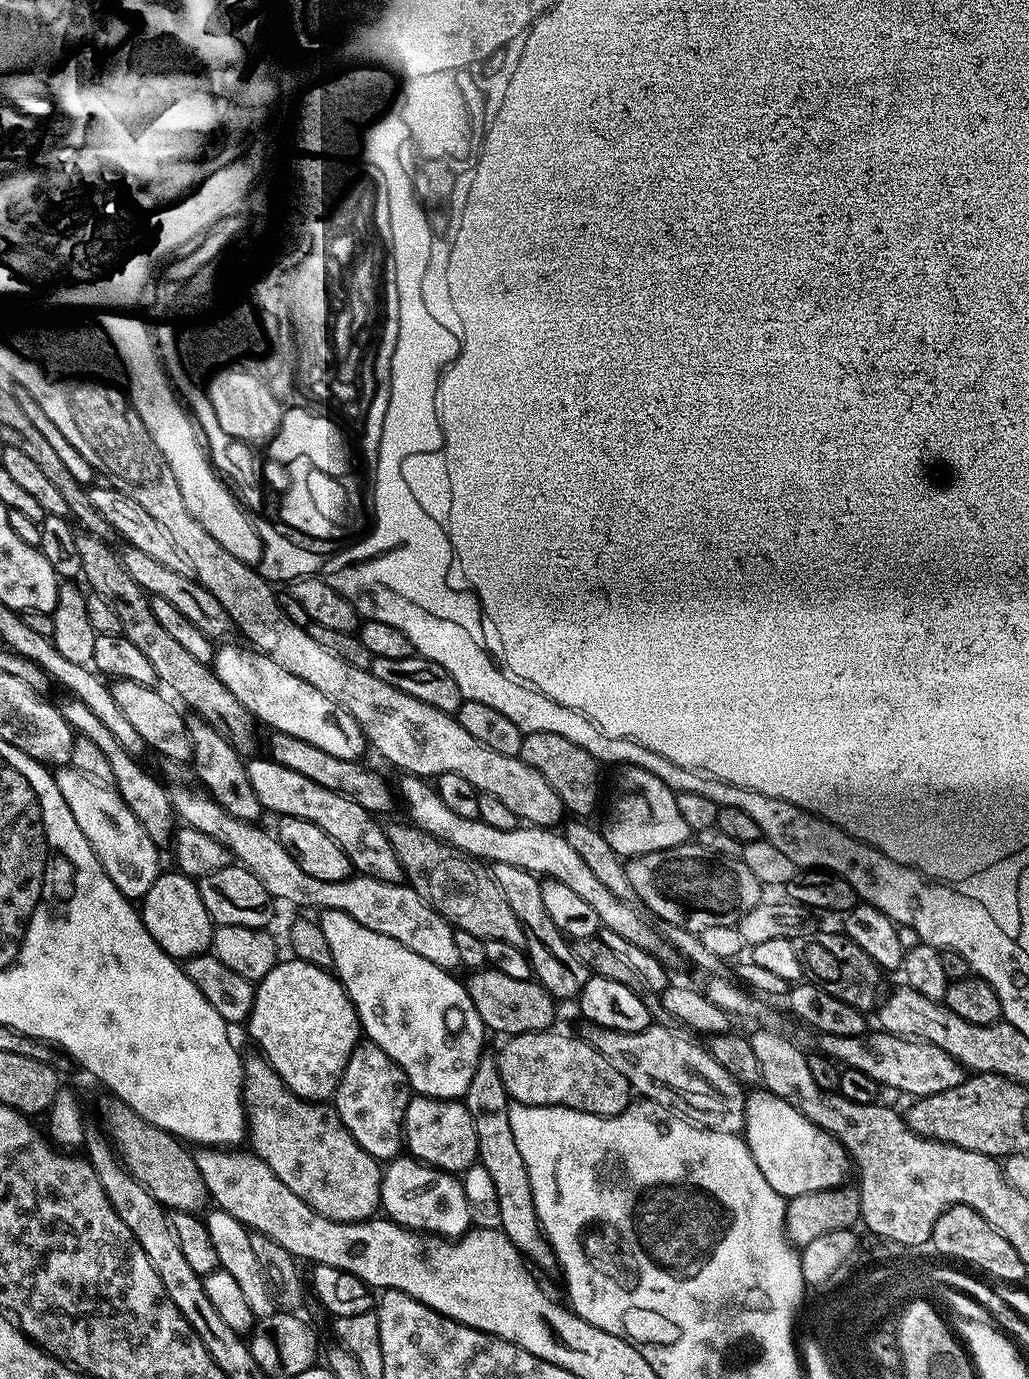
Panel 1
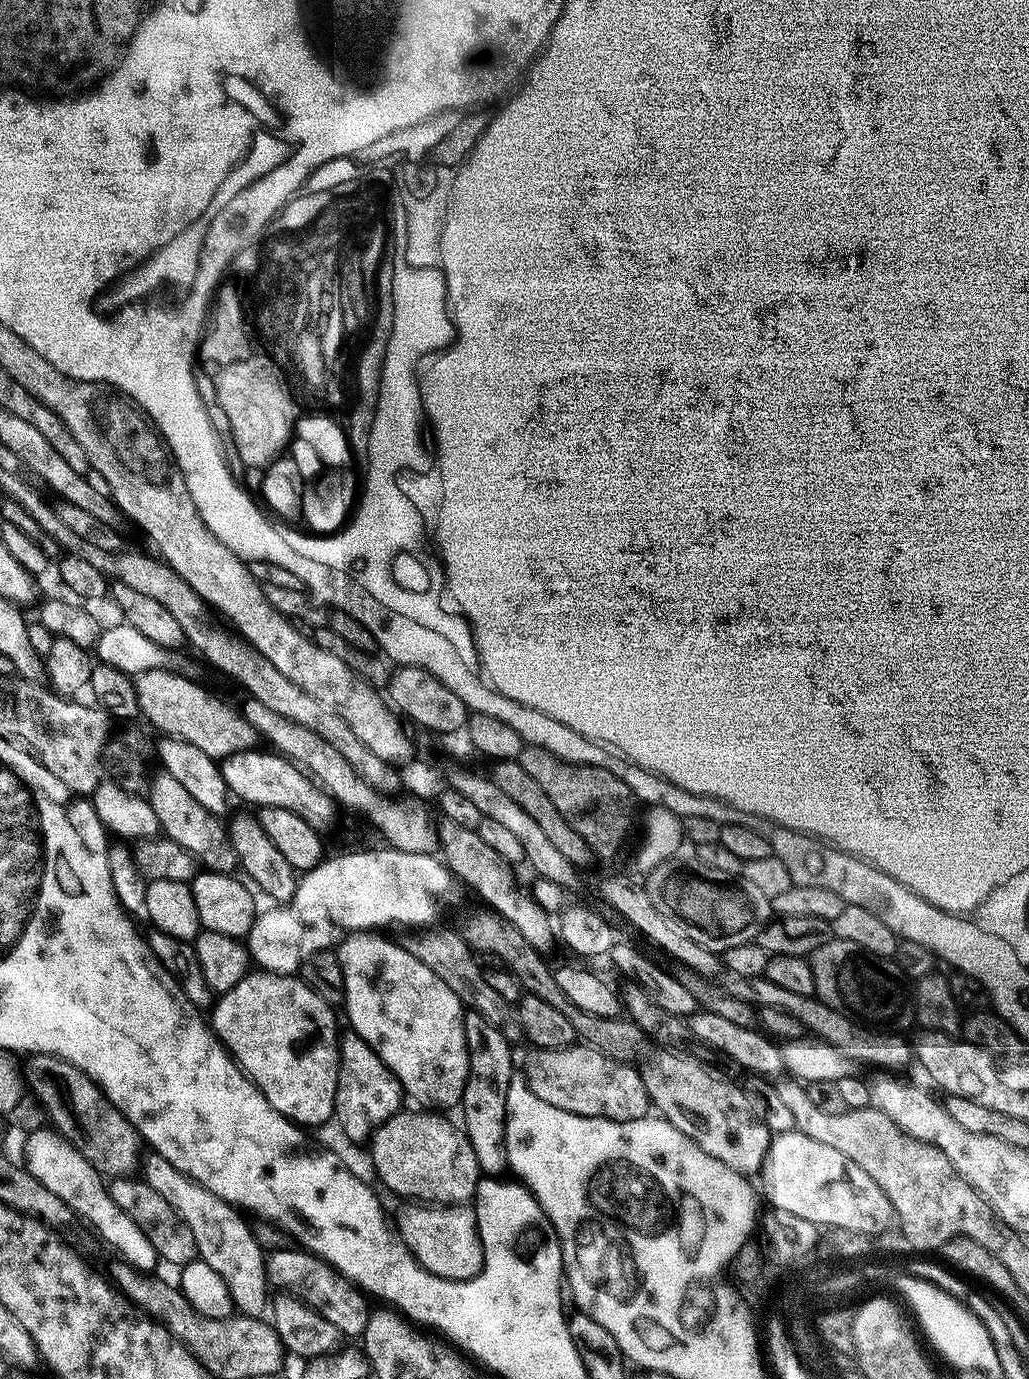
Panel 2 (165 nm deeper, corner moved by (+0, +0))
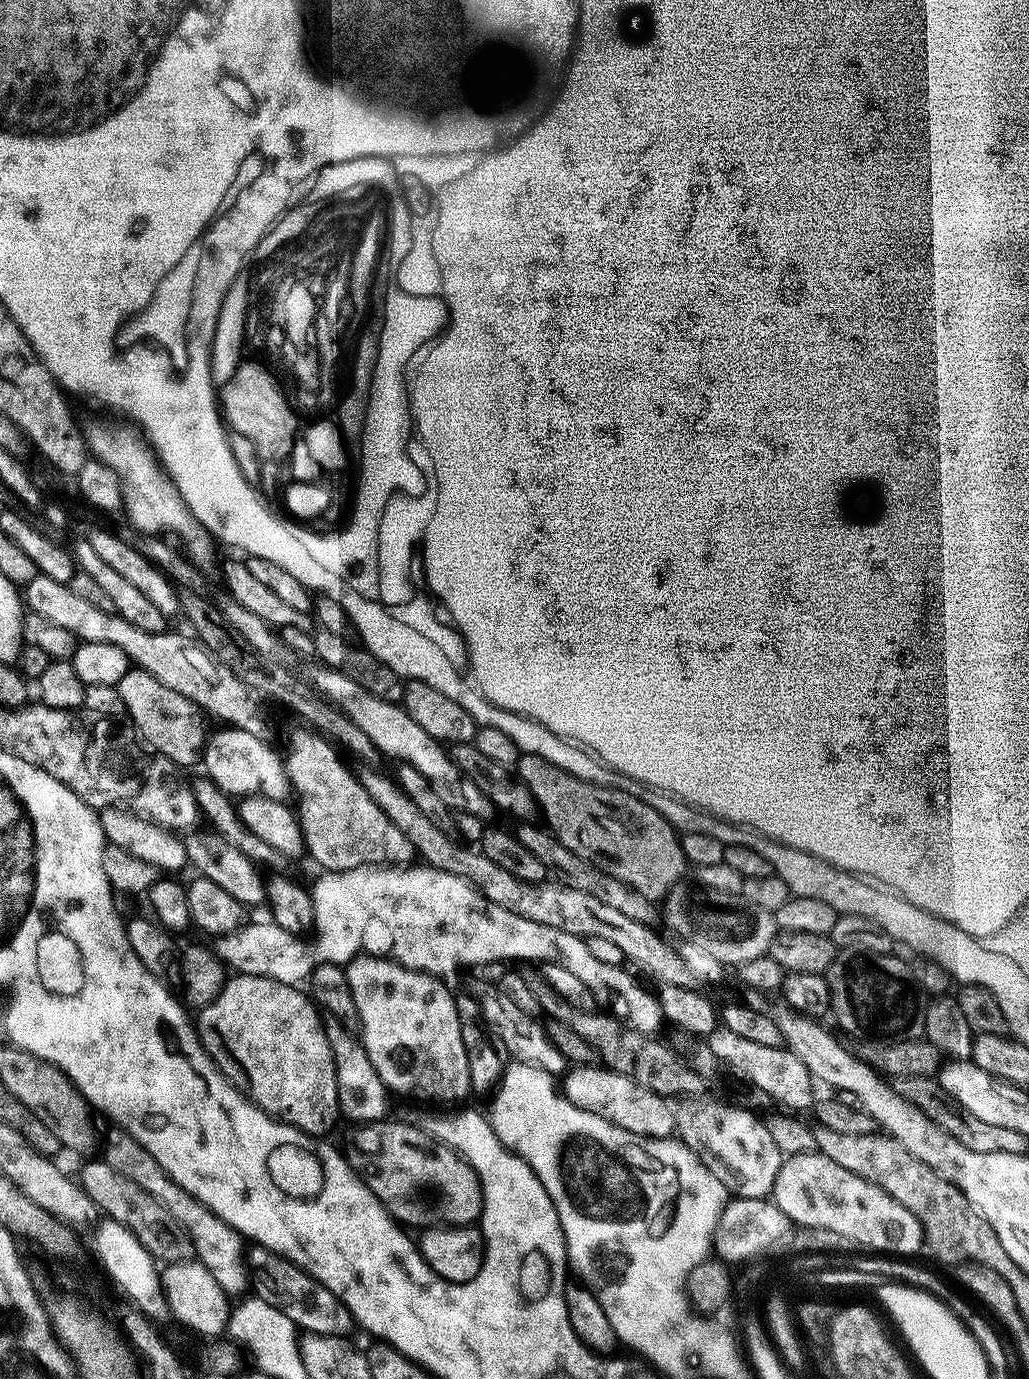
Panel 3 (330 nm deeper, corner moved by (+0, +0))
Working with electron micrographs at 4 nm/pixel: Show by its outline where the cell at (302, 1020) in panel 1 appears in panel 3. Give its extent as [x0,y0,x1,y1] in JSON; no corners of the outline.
[194,975,341,1138]

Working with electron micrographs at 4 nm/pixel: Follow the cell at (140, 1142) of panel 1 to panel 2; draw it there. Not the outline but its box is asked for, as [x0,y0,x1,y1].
[30,1054,142,1177]

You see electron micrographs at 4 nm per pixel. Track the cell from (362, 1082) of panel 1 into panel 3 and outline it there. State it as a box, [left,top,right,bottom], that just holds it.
[322,1012,390,1126]

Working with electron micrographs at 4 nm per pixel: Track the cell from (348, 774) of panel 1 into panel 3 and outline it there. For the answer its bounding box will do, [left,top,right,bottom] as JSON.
[118,666,206,766]

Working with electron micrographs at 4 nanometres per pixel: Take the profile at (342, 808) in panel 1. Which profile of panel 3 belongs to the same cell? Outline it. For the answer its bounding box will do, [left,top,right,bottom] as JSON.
[202,727,290,801]

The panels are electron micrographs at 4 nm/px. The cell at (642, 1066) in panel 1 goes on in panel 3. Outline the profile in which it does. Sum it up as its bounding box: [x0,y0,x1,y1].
[678,1104,782,1199]

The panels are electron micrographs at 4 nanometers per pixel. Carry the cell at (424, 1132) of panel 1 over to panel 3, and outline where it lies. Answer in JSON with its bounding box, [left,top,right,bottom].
[351,1118,484,1230]

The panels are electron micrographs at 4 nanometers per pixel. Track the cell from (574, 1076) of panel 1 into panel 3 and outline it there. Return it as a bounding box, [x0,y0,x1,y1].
[562,1066,678,1140]

